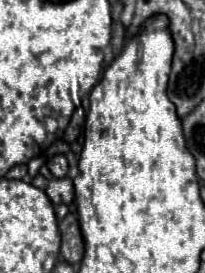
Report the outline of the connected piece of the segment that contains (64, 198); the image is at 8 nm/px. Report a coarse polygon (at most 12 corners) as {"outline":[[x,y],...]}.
{"outline":[[71,178],[45,180],[33,186],[41,188],[55,206],[73,202]]}

